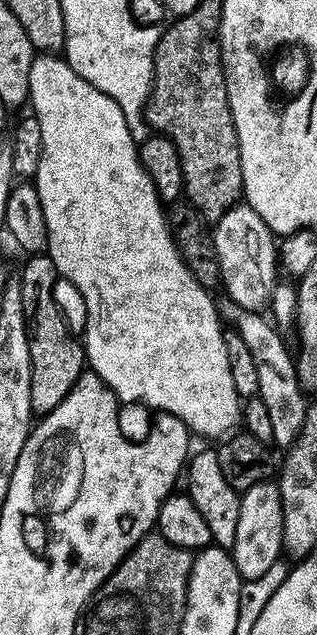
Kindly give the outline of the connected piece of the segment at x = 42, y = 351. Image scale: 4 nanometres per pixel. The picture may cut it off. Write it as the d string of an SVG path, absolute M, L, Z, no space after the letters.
M45 252L31 253L22 266L22 275L17 279L20 296L28 310L28 329L30 332L30 364L32 366L32 408L34 414L41 416L52 412L64 396L68 396L84 367L78 362L78 354L84 349L83 343L70 335L62 310L54 303L54 285L60 282L60 275L54 261Z

